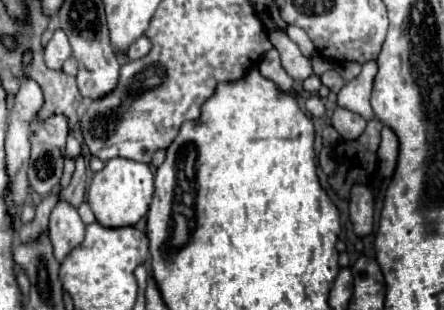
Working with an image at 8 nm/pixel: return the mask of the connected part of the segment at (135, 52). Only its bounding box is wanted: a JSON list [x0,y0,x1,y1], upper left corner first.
[128,37,152,59]

